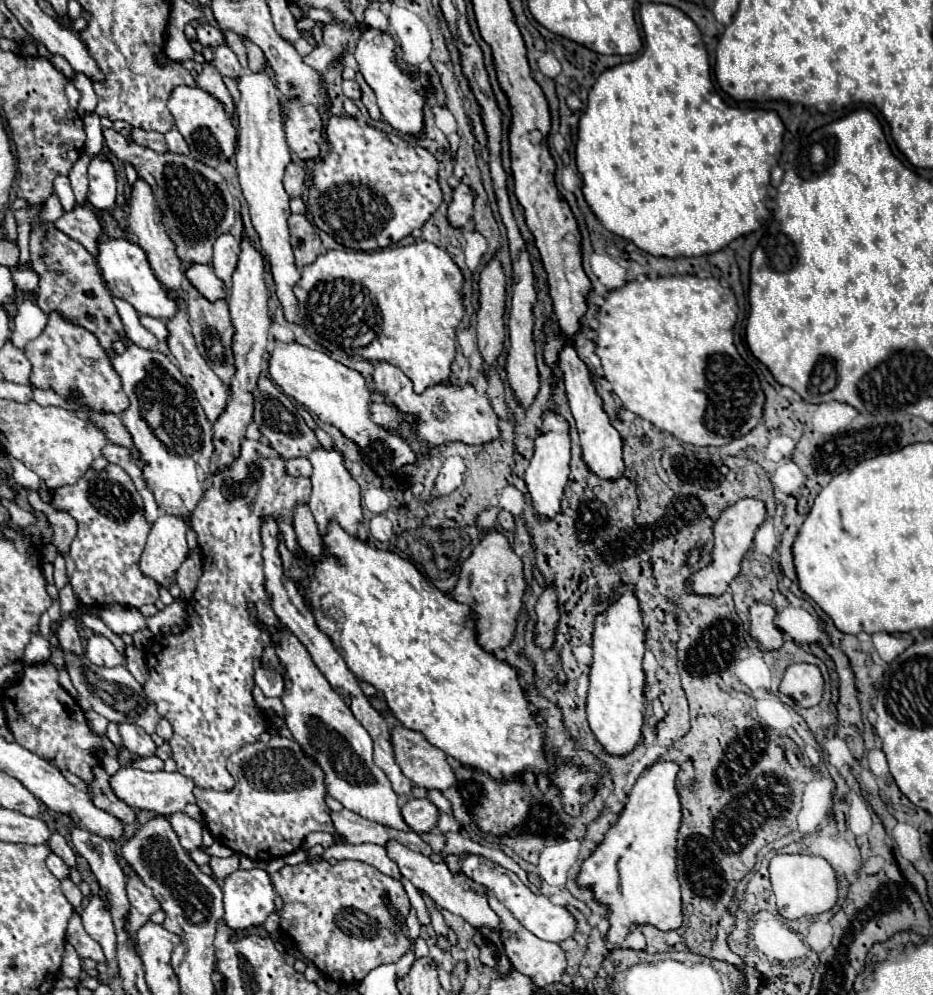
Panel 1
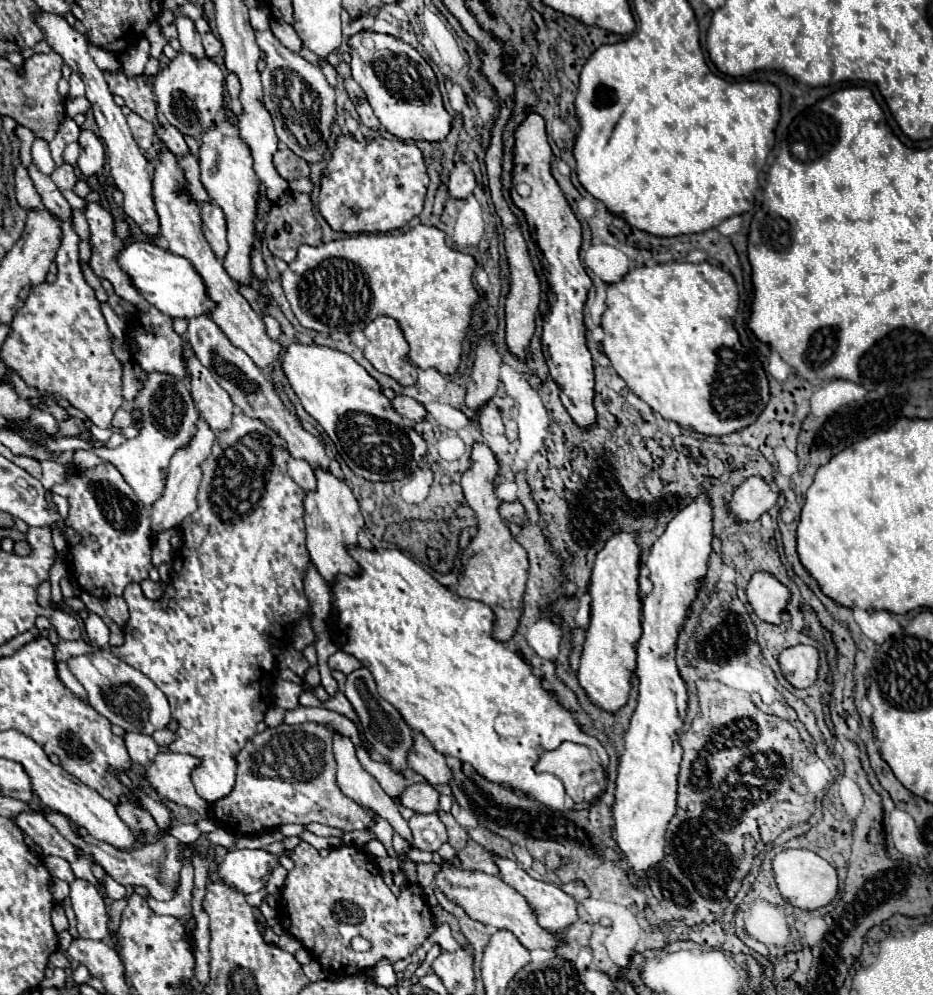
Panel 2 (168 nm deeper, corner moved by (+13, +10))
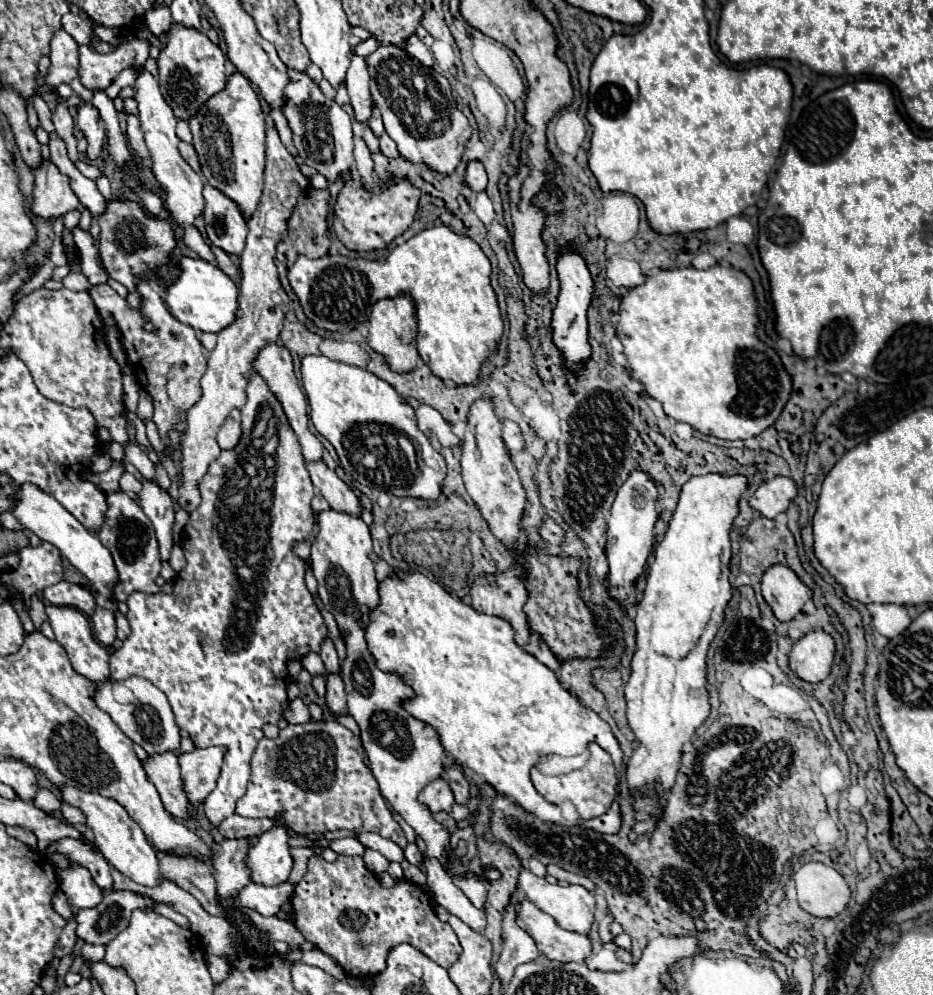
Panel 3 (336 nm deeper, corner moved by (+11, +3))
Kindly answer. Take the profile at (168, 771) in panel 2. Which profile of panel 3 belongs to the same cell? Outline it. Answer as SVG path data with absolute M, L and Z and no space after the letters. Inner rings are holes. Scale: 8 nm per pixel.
M196 748L194 752L178 756L184 784L182 788L192 808L198 808L202 800L212 792L212 788L216 788L222 758L224 748Z

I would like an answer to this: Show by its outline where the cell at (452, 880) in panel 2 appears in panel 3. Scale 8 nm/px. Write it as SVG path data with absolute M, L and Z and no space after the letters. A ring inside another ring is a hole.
M526 898L516 906L516 924L534 938L538 952L550 960L584 962L592 952L588 936L562 930L548 914Z

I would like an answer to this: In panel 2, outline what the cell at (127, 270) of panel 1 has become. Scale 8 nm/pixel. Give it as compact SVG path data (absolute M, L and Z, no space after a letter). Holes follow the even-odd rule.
M126 243L126 247L118 255L118 261L120 267L130 275L140 295L164 315L170 315L174 319L194 319L200 315L210 315L216 309L216 303L210 299L202 277L186 257L164 251L154 243Z

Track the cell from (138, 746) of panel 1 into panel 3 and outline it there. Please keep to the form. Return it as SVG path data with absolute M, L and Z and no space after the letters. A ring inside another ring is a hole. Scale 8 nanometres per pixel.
M162 752L162 754L150 754L146 760L142 760L142 768L148 776L148 780L156 786L164 808L178 818L188 818L188 800L182 792L182 780L180 780L180 766L174 752Z

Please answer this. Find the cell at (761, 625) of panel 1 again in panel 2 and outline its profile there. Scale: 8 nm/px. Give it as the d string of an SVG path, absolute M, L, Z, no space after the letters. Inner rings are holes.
M754 573L748 583L746 595L762 621L772 625L782 623L782 613L790 601L790 589L782 585L772 573Z

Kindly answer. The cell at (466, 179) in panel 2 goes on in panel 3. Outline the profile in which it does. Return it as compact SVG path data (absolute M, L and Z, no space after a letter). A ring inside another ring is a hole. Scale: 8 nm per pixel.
M470 162L468 168L466 168L466 174L464 174L464 184L474 190L474 192L482 192L486 188L486 172L484 172L484 166L480 162Z

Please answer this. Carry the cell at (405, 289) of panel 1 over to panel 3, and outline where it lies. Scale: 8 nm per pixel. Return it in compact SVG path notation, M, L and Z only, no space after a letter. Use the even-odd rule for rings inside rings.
M442 224L418 232L412 240L390 250L386 258L368 260L368 258L346 258L346 256L328 254L328 256L310 260L306 256L298 256L294 266L288 270L288 280L308 320L320 330L338 332L338 334L352 332L354 328L358 328L360 322L364 322L364 306L366 306L366 320L368 320L378 300L396 298L398 294L410 294L416 306L418 354L424 360L424 364L432 370L434 376L442 380L452 380L454 384L472 384L478 378L484 358L494 352L504 332L498 302L490 286L488 258L484 256L484 252L474 240L454 234L450 228Z

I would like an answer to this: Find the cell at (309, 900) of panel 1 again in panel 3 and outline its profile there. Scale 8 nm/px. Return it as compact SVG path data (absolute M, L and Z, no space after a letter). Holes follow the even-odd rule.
M316 854L310 856L308 872L294 888L292 908L294 924L302 936L334 958L352 978L380 974L390 950L404 942L442 968L450 968L462 952L452 928L438 920L426 890L406 880L384 888L360 856L338 856L336 862L326 862Z

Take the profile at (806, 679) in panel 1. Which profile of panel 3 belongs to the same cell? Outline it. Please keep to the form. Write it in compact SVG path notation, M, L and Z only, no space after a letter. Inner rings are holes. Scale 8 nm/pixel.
M822 630L810 632L792 646L788 660L790 670L798 678L818 684L830 674L834 660L834 640Z

